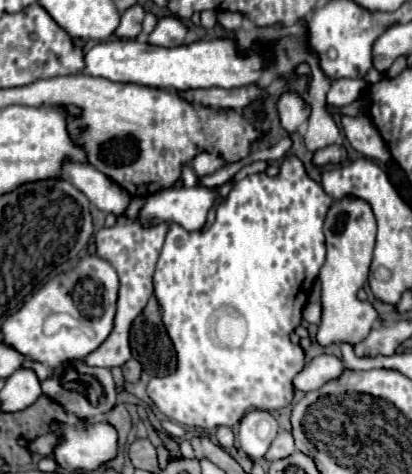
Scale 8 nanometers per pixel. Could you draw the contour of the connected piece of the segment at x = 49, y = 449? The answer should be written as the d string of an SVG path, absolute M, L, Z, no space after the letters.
M47 433L47 435L37 437L35 441L29 441L29 451L49 457L49 455L53 455L53 449L59 445L59 441L61 441L59 433Z

